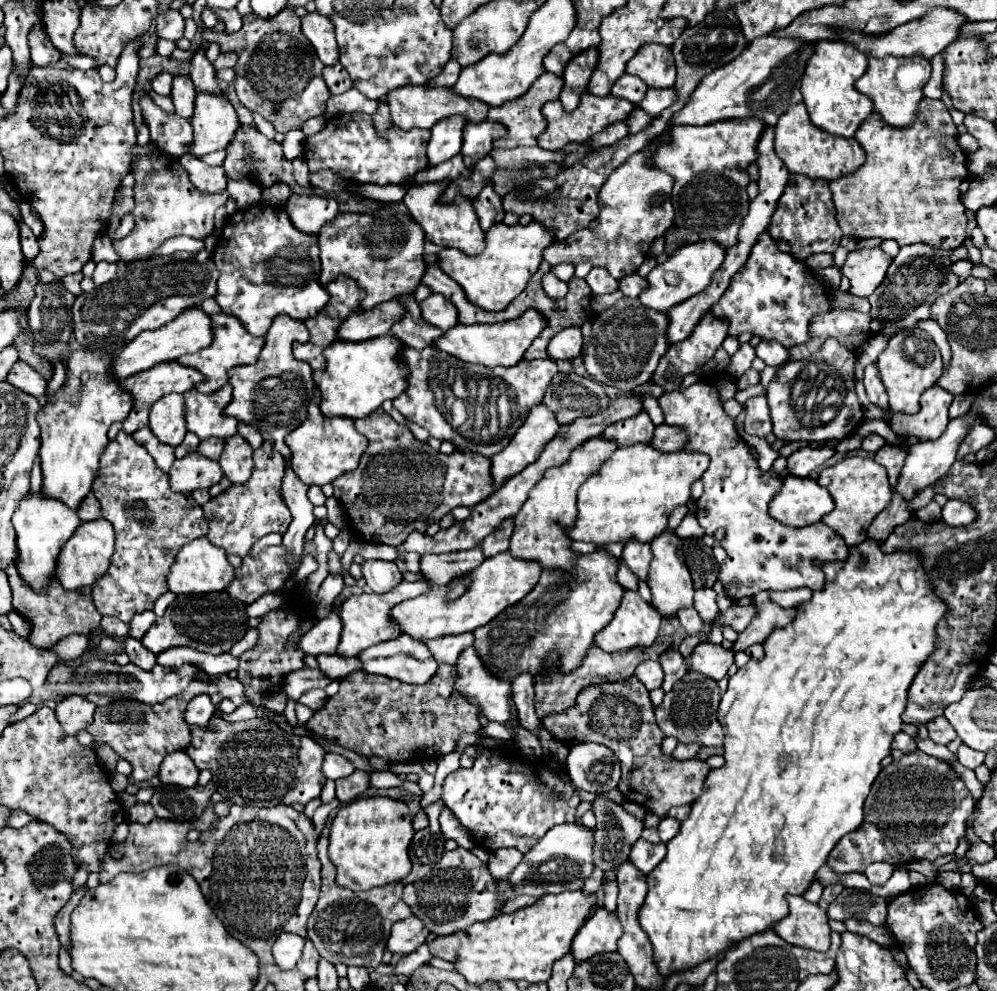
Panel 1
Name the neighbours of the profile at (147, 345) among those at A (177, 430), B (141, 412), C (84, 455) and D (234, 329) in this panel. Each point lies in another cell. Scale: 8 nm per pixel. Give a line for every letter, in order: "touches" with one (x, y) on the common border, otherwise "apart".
A: apart
B: touches (148, 369)
C: touches (110, 371)
D: touches (213, 335)

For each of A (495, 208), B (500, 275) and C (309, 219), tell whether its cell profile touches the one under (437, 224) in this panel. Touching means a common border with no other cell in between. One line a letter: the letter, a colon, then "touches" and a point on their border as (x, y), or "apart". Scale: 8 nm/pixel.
A: touches (477, 217)
B: touches (465, 252)
C: apart

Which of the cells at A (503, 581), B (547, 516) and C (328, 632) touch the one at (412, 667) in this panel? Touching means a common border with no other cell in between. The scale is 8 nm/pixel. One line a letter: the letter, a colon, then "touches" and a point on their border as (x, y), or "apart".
A: touches (411, 636)
B: apart
C: apart

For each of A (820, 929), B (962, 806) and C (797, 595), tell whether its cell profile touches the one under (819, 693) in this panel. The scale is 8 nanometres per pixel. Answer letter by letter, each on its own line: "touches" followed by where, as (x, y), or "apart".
A: touches (788, 907)
B: touches (864, 801)
C: touches (807, 600)

